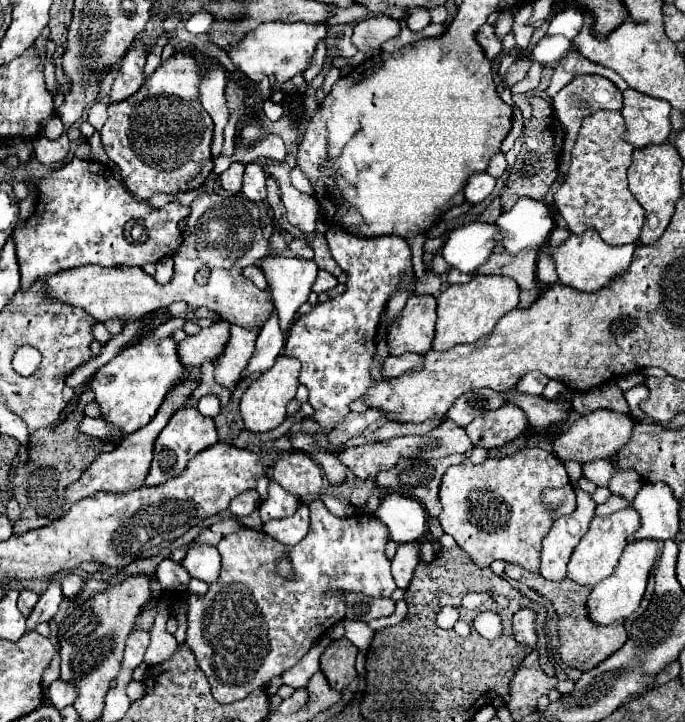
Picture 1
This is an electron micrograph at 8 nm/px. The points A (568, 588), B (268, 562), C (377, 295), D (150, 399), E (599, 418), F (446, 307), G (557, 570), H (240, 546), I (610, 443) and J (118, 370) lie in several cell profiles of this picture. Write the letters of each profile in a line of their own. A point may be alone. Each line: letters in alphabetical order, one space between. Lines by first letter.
A
B H
C
D J
E I
F
G

